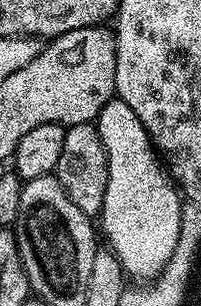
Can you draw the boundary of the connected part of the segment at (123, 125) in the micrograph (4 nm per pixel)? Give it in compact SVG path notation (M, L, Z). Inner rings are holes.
M118 97L110 99L101 109L98 119L94 120L97 133L101 137L101 145L105 145L105 157L109 169L109 181L105 185L105 201L101 212L101 235L107 238L109 249L119 258L119 264L128 276L135 281L151 281L163 274L163 269L173 257L177 249L177 241L181 233L184 200L177 190L177 184L167 170L160 154L151 143L145 125L141 125L141 117L125 105Z

